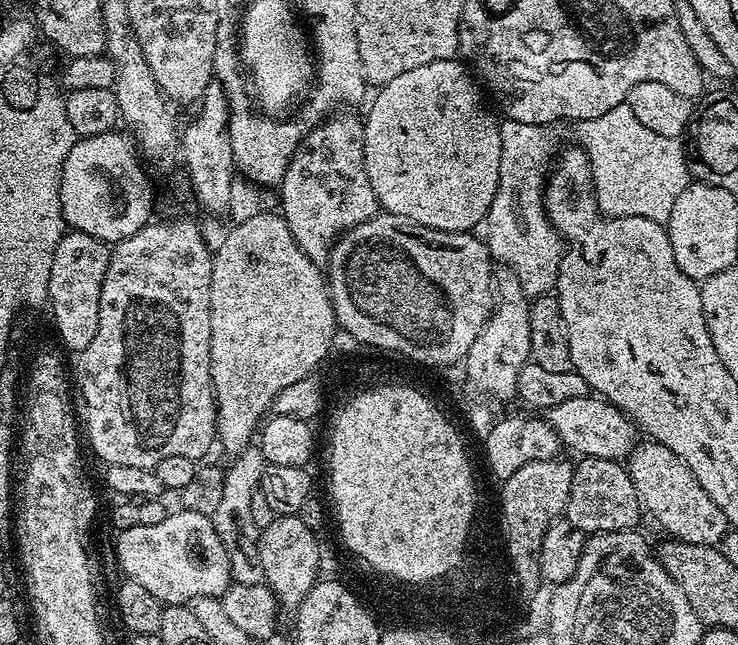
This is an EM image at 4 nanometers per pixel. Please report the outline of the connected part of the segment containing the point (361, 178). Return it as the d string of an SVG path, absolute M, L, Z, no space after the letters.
M357 118L349 128L340 120L328 120L321 128L305 135L302 147L293 155L278 186L278 208L290 226L290 234L294 234L294 242L298 242L306 258L313 260L317 266L327 265L332 246L341 234L376 215L376 195L370 186L370 174L366 174L363 119Z

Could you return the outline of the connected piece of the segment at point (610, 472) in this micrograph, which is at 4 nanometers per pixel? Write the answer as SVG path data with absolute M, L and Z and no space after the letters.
M581 456L575 461L570 482L570 498L566 518L586 534L626 532L637 527L642 505L630 482L627 467L619 460Z

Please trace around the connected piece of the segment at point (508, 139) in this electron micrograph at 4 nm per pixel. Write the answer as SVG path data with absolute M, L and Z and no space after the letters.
M505 119L500 124L502 162L498 166L498 190L486 217L489 252L511 269L529 298L549 295L555 289L566 251L561 233L548 221L548 213L544 211L544 186L558 152L552 132L551 127L517 120Z

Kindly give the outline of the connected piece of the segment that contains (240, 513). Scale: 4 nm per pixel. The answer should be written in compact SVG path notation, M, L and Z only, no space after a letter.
M249 446L243 448L235 457L236 462L224 473L224 485L222 486L222 498L219 505L212 513L212 525L216 527L218 538L222 538L222 544L226 546L228 561L232 567L232 579L237 584L259 584L263 581L264 571L260 561L260 533L254 522L254 510L250 507L254 503L254 494L260 490L260 479L266 467L264 456L259 447Z

